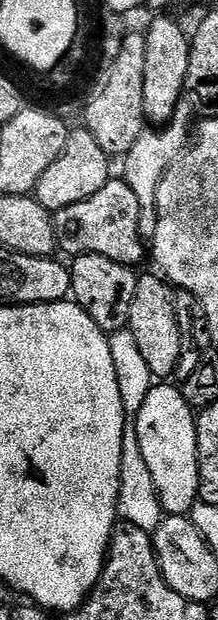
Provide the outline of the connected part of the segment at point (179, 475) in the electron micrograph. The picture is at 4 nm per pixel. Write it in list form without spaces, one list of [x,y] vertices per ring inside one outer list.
[[[159,382],[149,390],[141,414],[133,418],[137,446],[141,446],[145,466],[153,474],[153,486],[157,486],[159,501],[168,516],[187,516],[199,499],[196,415],[196,409],[185,402],[182,391],[174,383]]]

